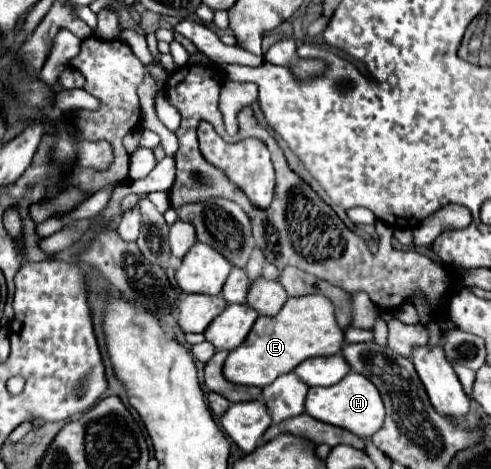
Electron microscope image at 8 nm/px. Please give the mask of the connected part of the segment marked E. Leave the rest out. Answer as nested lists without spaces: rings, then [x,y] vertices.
[[[304,295],[296,299],[288,299],[282,311],[276,317],[258,317],[246,341],[230,351],[224,363],[224,377],[230,383],[266,387],[276,377],[290,373],[298,363],[308,357],[334,355],[340,351],[344,343],[344,329],[338,327],[334,319],[334,307],[326,297]]]

